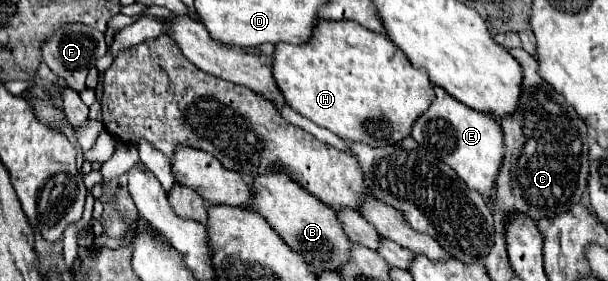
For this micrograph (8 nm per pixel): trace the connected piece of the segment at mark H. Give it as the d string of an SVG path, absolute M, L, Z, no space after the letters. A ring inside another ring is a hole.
M319 21L309 43L279 43L273 55L273 77L291 109L319 127L333 131L347 141L363 141L371 147L387 147L411 133L413 123L433 101L433 83L425 71L415 69L407 55L387 37L373 33L353 21Z

